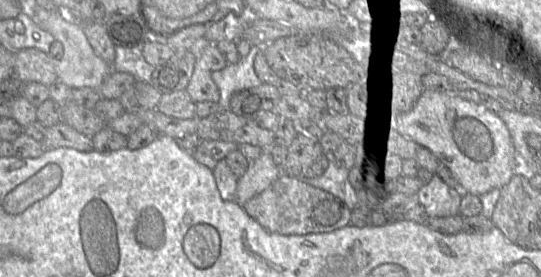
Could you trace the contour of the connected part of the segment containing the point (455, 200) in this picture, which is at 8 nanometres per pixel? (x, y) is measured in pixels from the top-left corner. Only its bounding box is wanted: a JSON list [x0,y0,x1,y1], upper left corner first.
[416,173,463,217]

